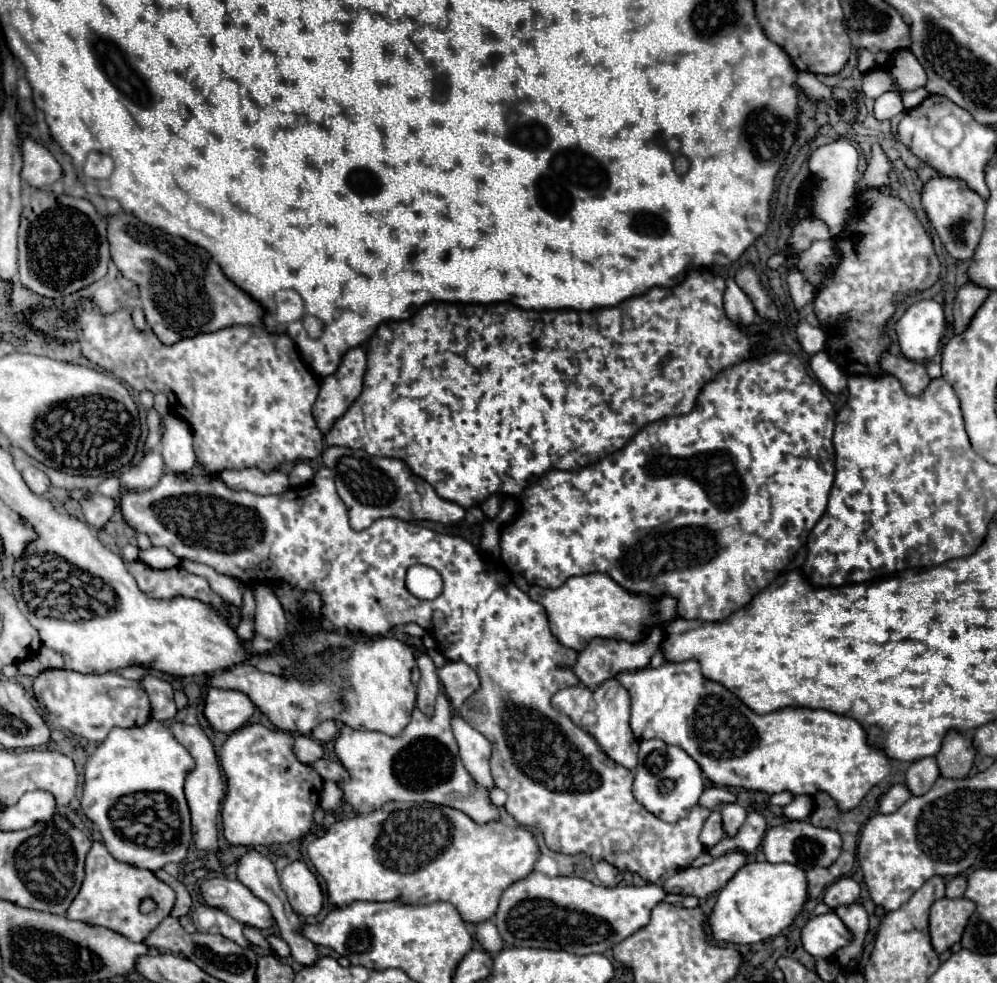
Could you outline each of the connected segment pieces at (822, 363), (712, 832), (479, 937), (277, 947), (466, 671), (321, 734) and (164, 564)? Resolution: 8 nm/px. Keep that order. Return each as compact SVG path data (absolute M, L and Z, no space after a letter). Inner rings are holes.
M826 351L812 355L810 369L818 383L830 393L840 393L846 387L846 375L840 371L840 367L832 361L832 357Z
M712 811L710 817L706 819L702 831L700 831L700 843L702 843L706 849L712 849L722 837L724 837L722 817L720 817L718 811Z
M488 919L484 923L478 923L476 925L476 933L474 933L476 941L482 945L484 951L488 951L490 955L496 955L502 947L504 947L504 941L496 929L496 925Z
M270 935L268 937L268 941L270 941L270 945L272 945L272 949L276 951L276 955L280 957L280 959L286 959L286 957L290 957L290 949L288 949L288 945L280 939L280 937L276 937L276 935Z
M448 661L442 669L438 669L438 677L440 677L444 691L456 711L480 687L480 679L478 679L476 671L460 661L458 663Z
M327 720L318 725L312 735L322 743L327 743L334 739L339 732L339 725L332 720Z
M150 547L146 551L140 551L140 561L152 569L170 569L180 565L180 559L166 547Z

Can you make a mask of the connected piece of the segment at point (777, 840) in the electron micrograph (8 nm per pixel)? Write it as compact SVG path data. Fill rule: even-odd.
M786 821L778 827L770 827L762 841L762 851L768 863L794 863L808 871L810 867L828 867L842 851L842 839L832 829L814 827L810 821Z

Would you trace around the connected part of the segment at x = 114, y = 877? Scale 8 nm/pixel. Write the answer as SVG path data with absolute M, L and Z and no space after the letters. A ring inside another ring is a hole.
M92 843L92 849L86 857L86 877L80 887L80 893L72 901L66 911L66 917L72 921L82 921L88 925L102 925L124 935L130 941L144 941L150 931L158 927L162 919L166 919L174 907L174 891L152 871L138 869L132 865L124 865L116 861L102 843ZM144 899L152 899L156 909L148 915L138 911L138 903Z

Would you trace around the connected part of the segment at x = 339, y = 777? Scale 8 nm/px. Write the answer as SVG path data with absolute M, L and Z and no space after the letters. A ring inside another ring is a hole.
M316 759L312 763L312 769L316 769L316 773L320 773L324 781L346 781L348 779L346 769L340 763L330 761L330 759Z

